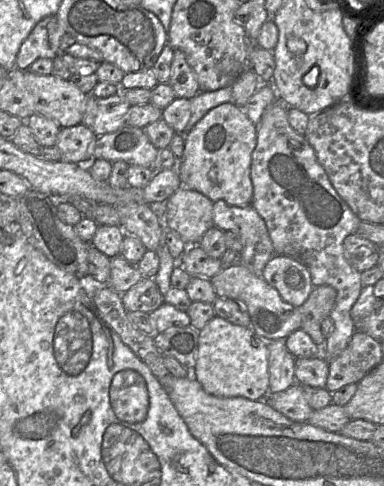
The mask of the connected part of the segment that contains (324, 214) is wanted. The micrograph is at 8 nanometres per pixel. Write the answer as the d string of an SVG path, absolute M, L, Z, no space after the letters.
M277 98L265 109L259 124L256 125L257 126L257 145L252 154L252 164L251 164L251 180L253 184L253 199L252 199L251 206L257 211L257 213L265 221L270 239L274 247L275 254L289 256L304 263L310 271L311 280L314 287L328 285L328 286L333 287L337 292L335 306L329 315L332 318L333 323L334 323L333 331L330 334L330 336L326 339L325 346L323 348L323 355L321 355L321 357L323 357L324 359L328 361L338 356L347 347L352 335L356 331L354 321L351 316L351 310L362 290L361 272L353 268L351 264L348 262L348 260L346 259L344 255L343 241L347 236L356 232L356 229L361 223L361 221L354 214L354 212L351 210L348 204L341 198L341 196L338 194L338 192L335 190L335 188L331 184L324 168L320 165L320 163L318 162L316 158L314 149L311 147L307 139L304 136L298 134L289 124L288 108L293 108L293 107L287 107L279 98Z

